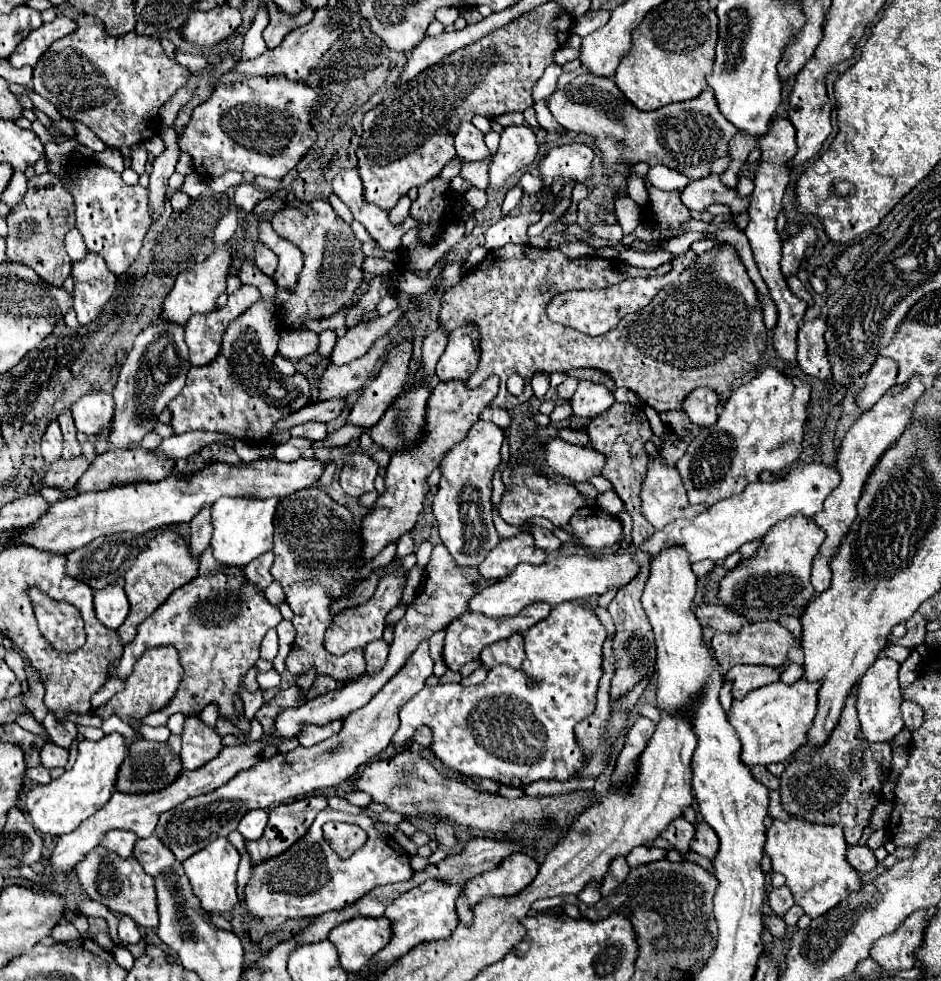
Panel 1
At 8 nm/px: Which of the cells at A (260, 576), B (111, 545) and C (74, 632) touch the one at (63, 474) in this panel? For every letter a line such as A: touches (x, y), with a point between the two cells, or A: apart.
A: apart
B: apart
C: apart

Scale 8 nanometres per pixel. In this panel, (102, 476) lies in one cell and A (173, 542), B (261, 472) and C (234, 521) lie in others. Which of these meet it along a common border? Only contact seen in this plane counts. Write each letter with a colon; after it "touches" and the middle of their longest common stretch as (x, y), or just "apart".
A: apart
B: touches (126, 485)
C: apart

